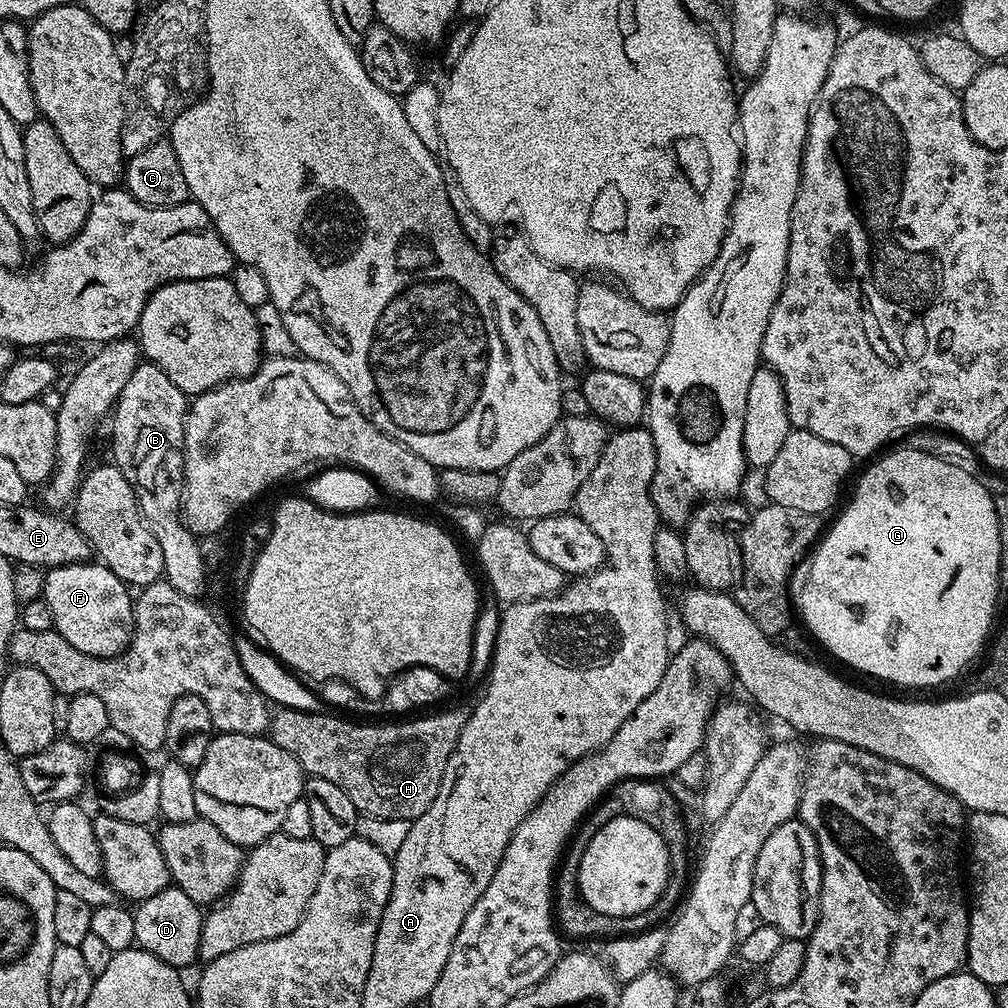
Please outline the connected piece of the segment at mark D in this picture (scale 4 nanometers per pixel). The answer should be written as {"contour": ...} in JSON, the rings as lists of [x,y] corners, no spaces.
{"contour":[[[175,886],[163,888],[158,894],[154,894],[154,898],[139,901],[132,917],[136,944],[144,951],[154,954],[154,958],[162,958],[162,962],[177,970],[184,970],[187,964],[197,963],[204,916],[201,905],[186,898],[183,890]]]}

